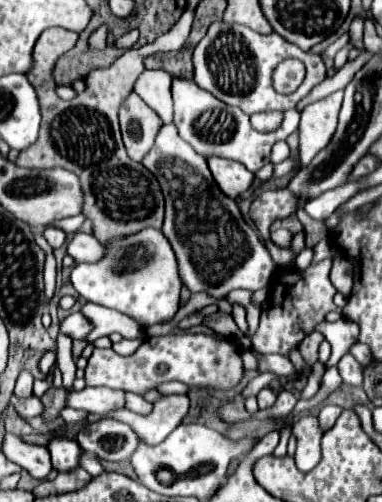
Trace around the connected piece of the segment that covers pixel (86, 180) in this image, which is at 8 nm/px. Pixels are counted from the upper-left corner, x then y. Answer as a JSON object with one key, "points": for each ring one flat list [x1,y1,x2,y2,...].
{"points":[[59,27,45,29,41,33,41,37,37,39,35,65,27,73,27,77,33,83,33,87,37,87,43,123,41,123,39,139,29,149,21,151,21,155,17,159,17,165,27,167,27,169,63,167,63,169,75,173,79,177,79,181,81,181,81,187,83,187,83,215,93,223,93,235,101,243,109,241,111,237,123,237,123,235,137,233,139,229,149,227,149,225,155,227,155,229,161,229,163,213,165,213,161,187,159,187,159,183,157,183,157,179,155,179,155,175,151,171,147,171,141,163,129,159,129,155,125,153,125,145,121,141,121,131,119,131,119,107,121,107,123,99,133,91,135,79,145,69,143,61,147,57,139,57,139,51,129,51,127,49,111,67,97,69,97,71,91,71,87,75,87,91,83,91,73,101,63,101,57,95,57,83,53,79,53,67,55,67,57,59,75,45,77,39,79,39,77,33,67,31,67,29,59,29]]}

